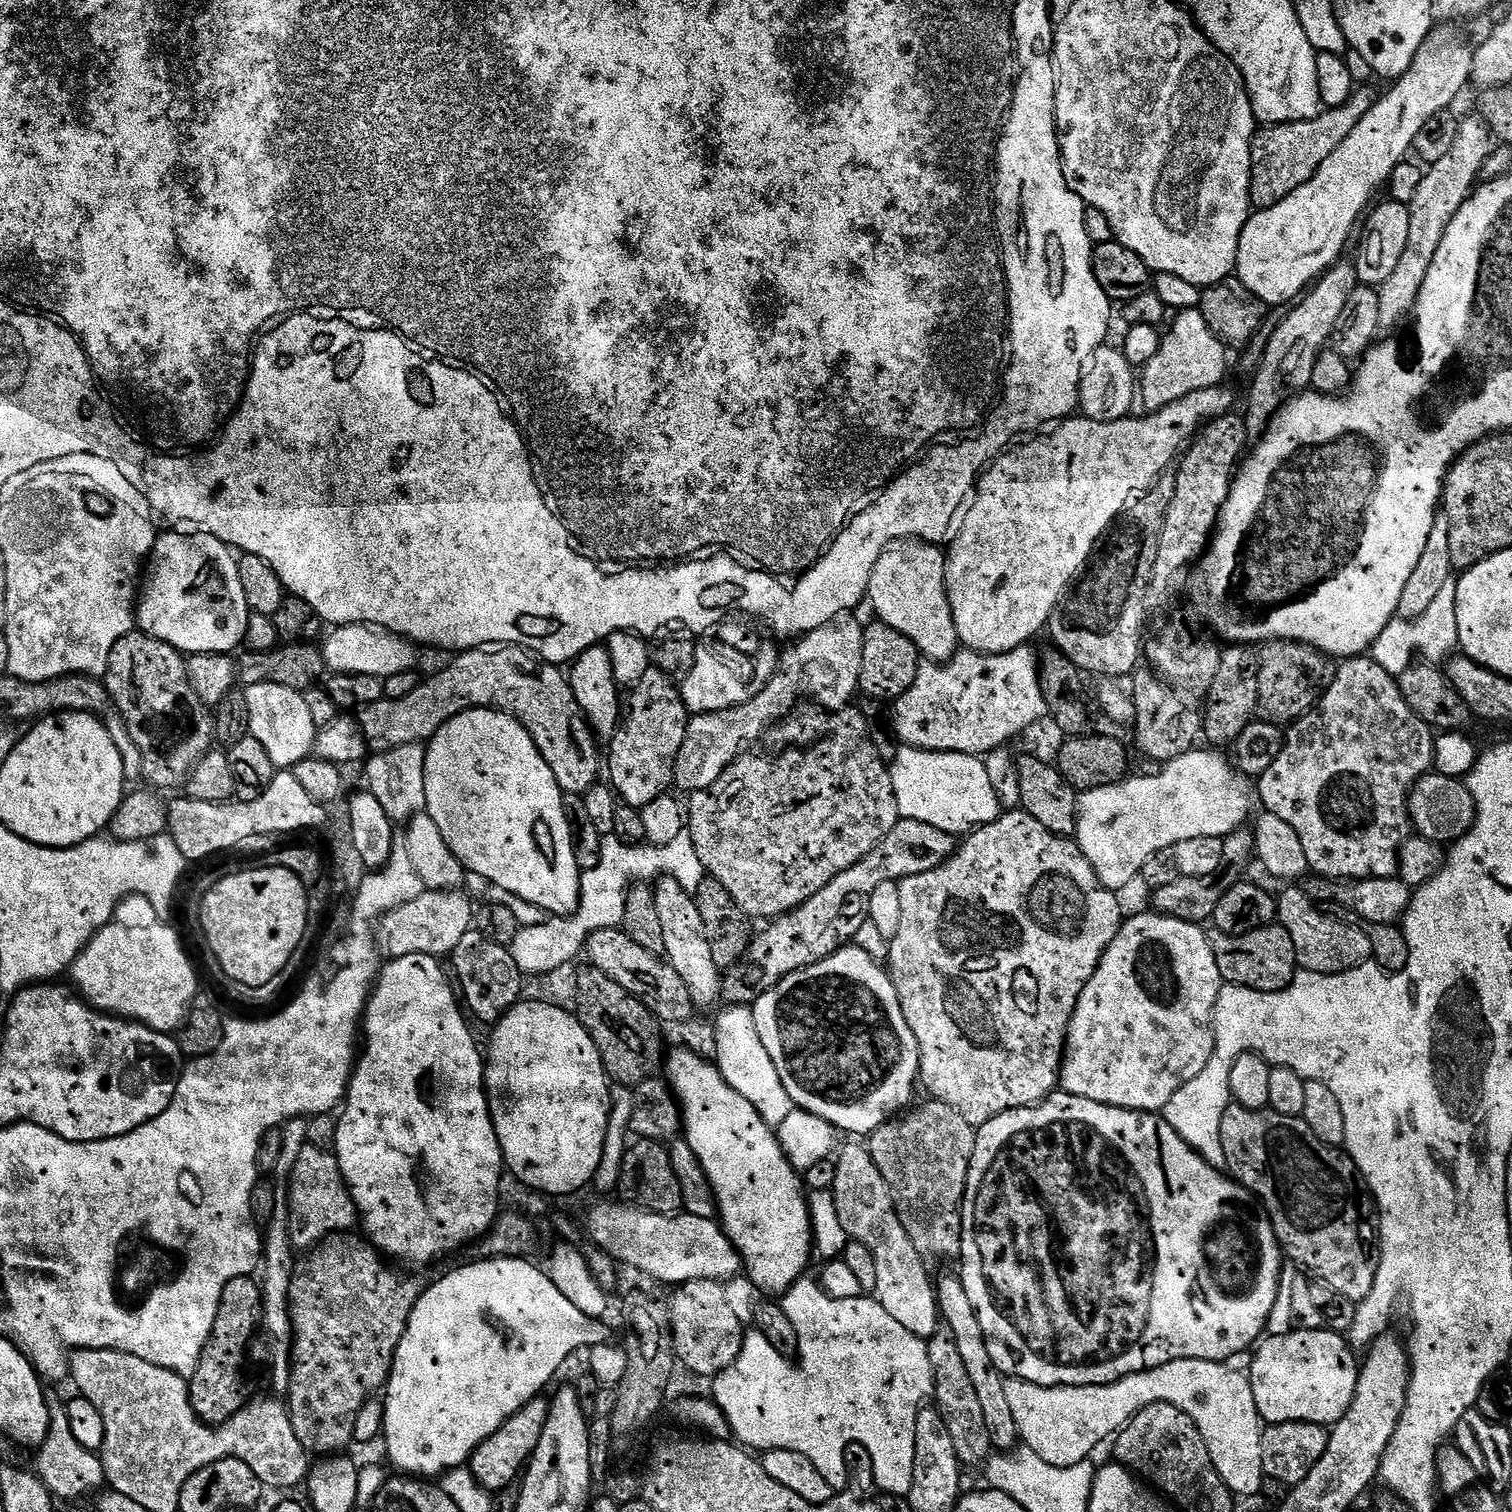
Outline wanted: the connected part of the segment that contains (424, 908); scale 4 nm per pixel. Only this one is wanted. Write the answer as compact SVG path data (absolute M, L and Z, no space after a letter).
M463 891L429 892L406 902L379 917L374 928L374 940L385 957L422 954L437 958L451 957L452 951L474 924L474 905L463 896Z

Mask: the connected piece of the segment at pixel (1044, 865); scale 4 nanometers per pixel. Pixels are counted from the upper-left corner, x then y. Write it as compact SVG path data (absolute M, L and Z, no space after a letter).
M1023 810L1005 811L998 819L983 824L963 837L955 854L942 866L934 870L926 870L926 874L914 874L910 878L899 881L900 901L902 905L902 922L898 926L898 934L888 945L887 971L892 978L892 985L898 994L898 1002L902 1006L902 1014L906 1014L906 1026L914 1030L914 1038L918 1038L920 1051L919 1083L925 1088L931 1099L950 1106L950 1110L958 1110L966 1122L974 1126L988 1124L999 1118L1003 1112L1015 1108L1028 1108L1051 1096L1058 1088L1060 1062L1064 1059L1064 1045L1068 1038L1068 1027L1076 1009L1078 998L1096 973L1102 954L1114 942L1120 933L1122 915L1120 916L1120 900L1113 889L1102 886L1098 874L1082 854L1075 839L1055 836L1042 822L1030 818Z

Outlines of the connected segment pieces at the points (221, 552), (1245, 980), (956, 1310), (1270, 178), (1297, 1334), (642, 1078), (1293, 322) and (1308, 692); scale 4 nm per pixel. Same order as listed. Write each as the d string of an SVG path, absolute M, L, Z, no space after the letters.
M184 530L164 531L161 531L159 535L157 535L156 545L152 548L152 554L146 561L146 575L142 580L142 595L139 597L136 606L136 623L139 631L146 633L147 636L158 638L170 646L174 646L182 654L199 654L202 652L214 652L217 654L235 653L235 648L237 647L237 649L239 649L241 645L243 645L250 611L247 606L245 591L242 590L242 583L239 578L239 566L237 564L238 560L234 555L233 549L203 530L193 531L193 536L187 536L187 534L184 533L187 531Z
M1278 922L1241 936L1227 936L1212 930L1208 932L1208 941L1214 950L1214 962L1218 962L1218 970L1225 984L1237 984L1259 992L1280 992L1296 977L1298 965L1294 941Z
M956 1274L937 1279L935 1286L936 1305L940 1308L943 1325L954 1334L954 1342L958 1346L962 1363L970 1373L970 1382L978 1393L978 1402L982 1405L983 1416L986 1417L986 1430L990 1430L992 1447L996 1450L1015 1449L1020 1435L1006 1398L1006 1377L998 1370L998 1366L994 1366L994 1358L990 1358L990 1346L986 1346L986 1334L982 1334L982 1325L978 1323L978 1314L974 1314L974 1305L966 1294L966 1286Z
M1357 87L1352 96L1339 108L1329 107L1313 120L1295 120L1289 124L1264 126L1252 138L1252 181L1250 194L1253 209L1269 208L1302 186L1342 146L1346 134L1362 122L1362 118L1376 105L1377 93Z
M1320 1328L1293 1330L1281 1336L1269 1335L1259 1341L1255 1352L1256 1357L1252 1360L1250 1379L1254 1402L1258 1406L1258 1414L1265 1425L1306 1422L1307 1424L1331 1426L1342 1419L1346 1410L1350 1410L1350 1402L1354 1402L1360 1370L1358 1356L1357 1360L1355 1356L1357 1353L1353 1351L1349 1341L1341 1333Z
M580 968L576 975L576 988L574 1014L579 1018L580 1025L590 1034L609 1079L613 1083L631 1088L640 1083L643 1085L664 1058L659 1021L644 1004L597 968Z
M1344 263L1333 264L1319 280L1315 281L1285 311L1283 320L1269 335L1268 342L1264 346L1264 357L1260 359L1260 367L1251 377L1253 380L1248 390L1246 410L1242 414L1249 439L1260 439L1285 401L1311 387L1314 362L1318 354L1325 351L1334 324L1345 308L1347 298L1358 285L1355 263Z
M1280 642L1268 646L1259 653L1257 704L1259 719L1277 726L1291 725L1293 720L1302 718L1320 699L1320 693L1330 686L1336 677L1336 668L1329 657L1307 644Z

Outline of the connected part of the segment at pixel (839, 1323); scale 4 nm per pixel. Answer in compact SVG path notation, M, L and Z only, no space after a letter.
M808 1278L797 1279L796 1285L787 1289L782 1296L784 1313L786 1318L790 1318L790 1322L796 1331L799 1355L801 1357L804 1355L804 1361L801 1362L800 1368L795 1368L792 1365L793 1361L789 1357L783 1356L762 1333L755 1330L745 1331L744 1345L738 1354L738 1358L725 1372L720 1372L711 1381L711 1399L716 1401L716 1404L722 1410L722 1414L728 1419L731 1435L733 1437L737 1436L735 1439L745 1449L756 1450L752 1448L760 1448L759 1450L767 1450L777 1448L778 1450L794 1450L798 1454L806 1454L806 1458L810 1458L810 1462L814 1462L818 1474L822 1474L822 1478L826 1478L826 1482L830 1482L830 1486L834 1490L840 1490L845 1487L850 1476L849 1461L848 1464L844 1461L844 1455L848 1452L848 1444L860 1444L856 1446L868 1452L872 1459L872 1478L875 1487L889 1496L907 1497L908 1491L912 1489L912 1483L914 1482L914 1468L912 1467L912 1431L914 1430L914 1422L918 1418L922 1405L927 1401L924 1399L927 1396L929 1399L934 1393L934 1374L930 1370L927 1339L923 1336L910 1334L910 1330L903 1328L899 1322L894 1322L894 1317L886 1314L884 1308L871 1295L861 1294L858 1298L830 1298L830 1294L826 1294L815 1279L804 1279Z

